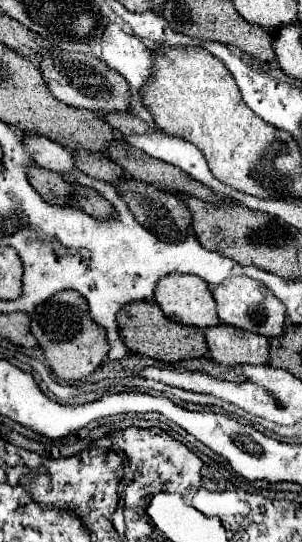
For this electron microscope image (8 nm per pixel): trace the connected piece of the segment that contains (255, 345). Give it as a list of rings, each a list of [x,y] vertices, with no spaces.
[[[225,323],[207,327],[205,339],[211,357],[221,365],[263,365],[269,363],[269,339],[247,329]]]

